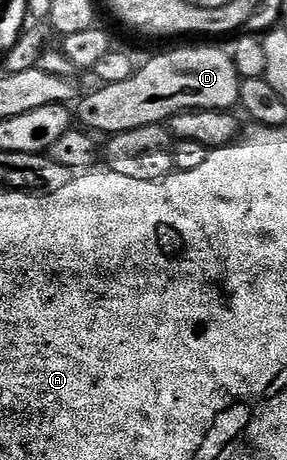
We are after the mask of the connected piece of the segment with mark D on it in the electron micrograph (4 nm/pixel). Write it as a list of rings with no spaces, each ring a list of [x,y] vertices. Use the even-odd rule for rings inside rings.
[[[178,47],[175,51],[166,51],[147,63],[143,62],[137,73],[128,77],[128,81],[104,83],[95,86],[95,91],[87,95],[85,92],[77,104],[76,115],[83,128],[94,133],[103,131],[106,137],[113,137],[122,131],[140,129],[153,123],[165,124],[188,108],[231,110],[241,100],[241,80],[229,50],[224,51],[220,47]]]

